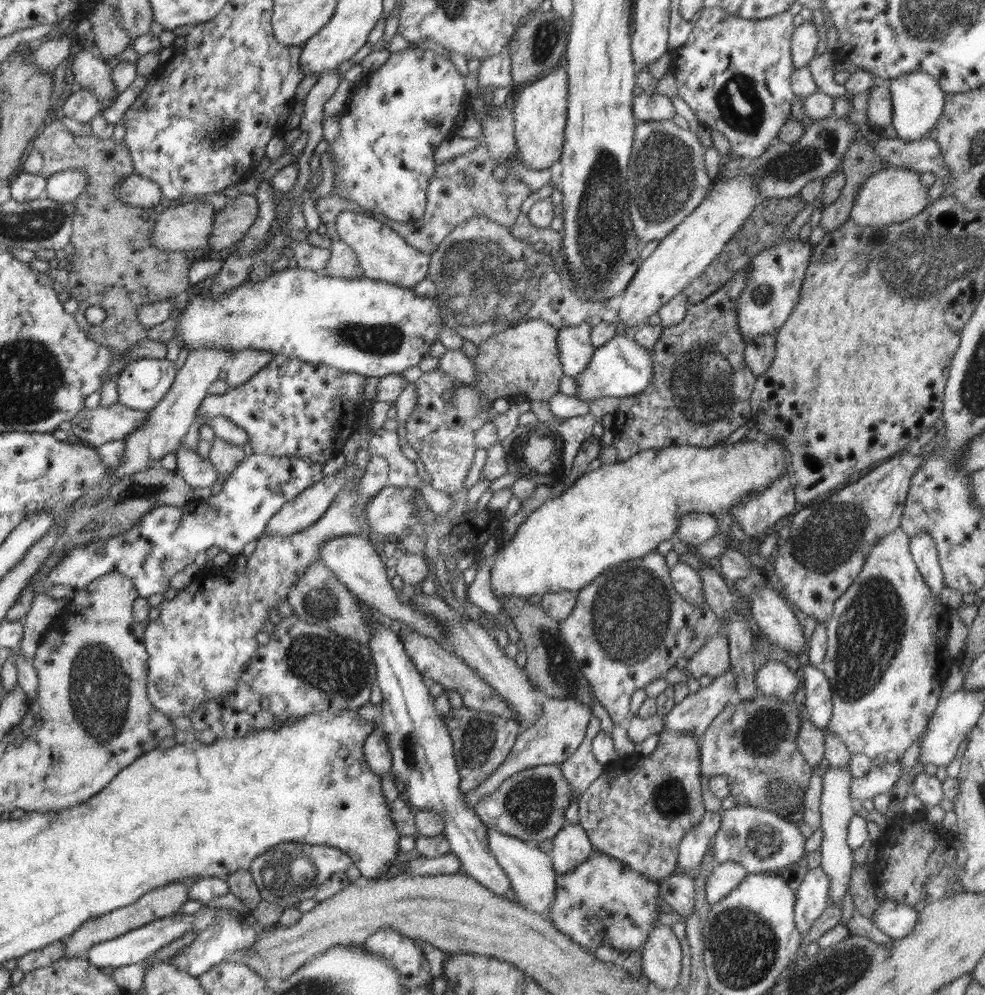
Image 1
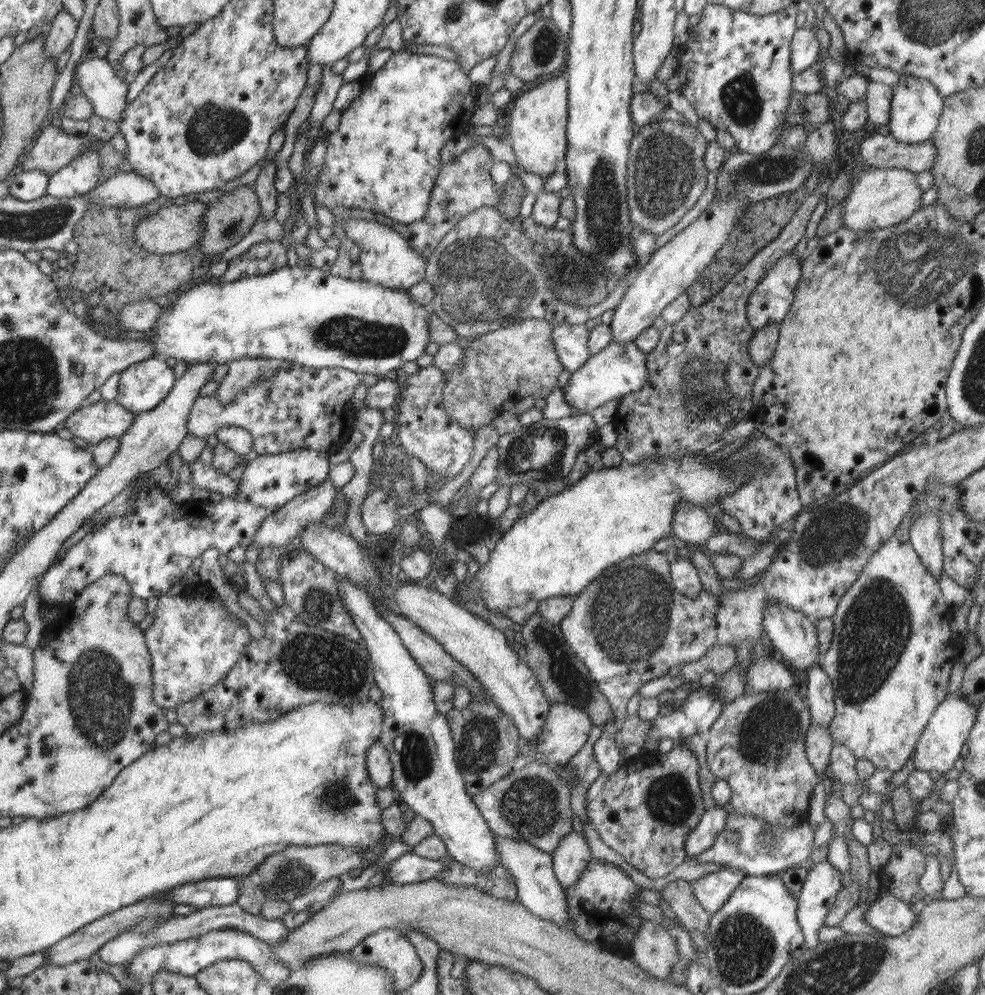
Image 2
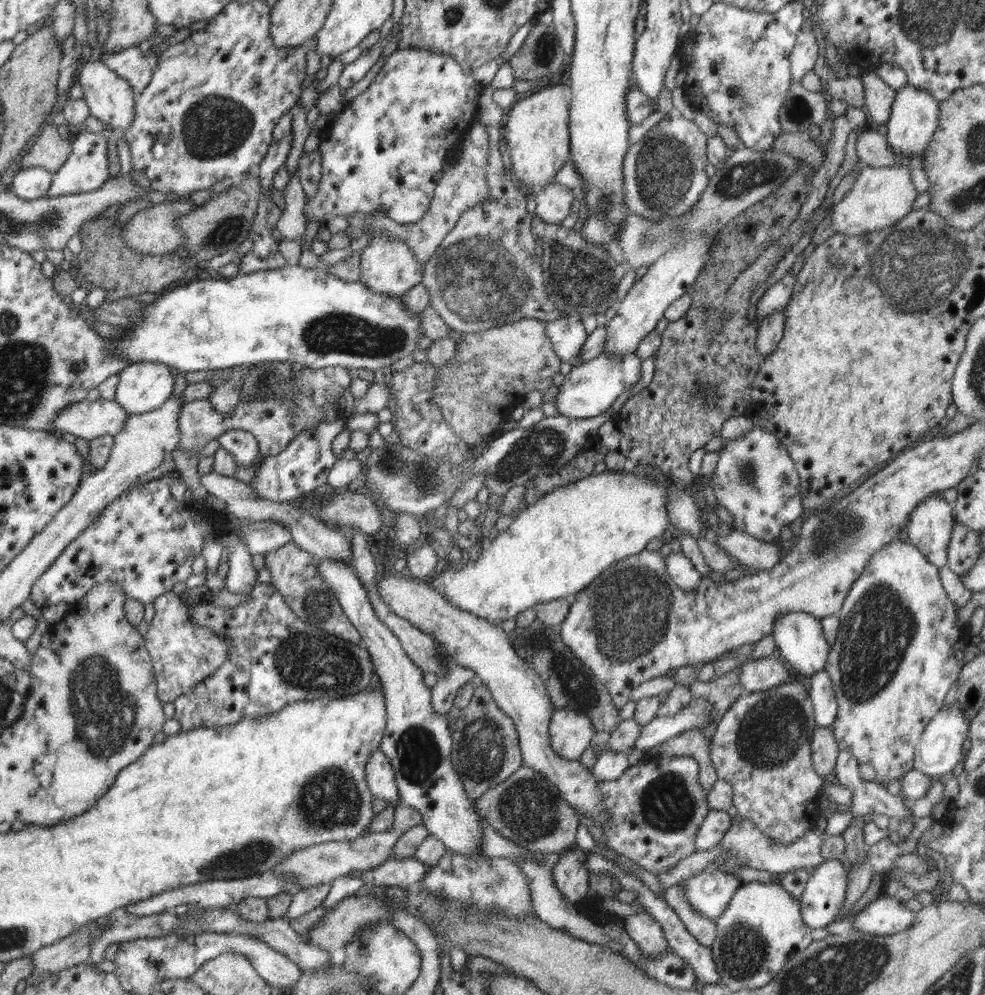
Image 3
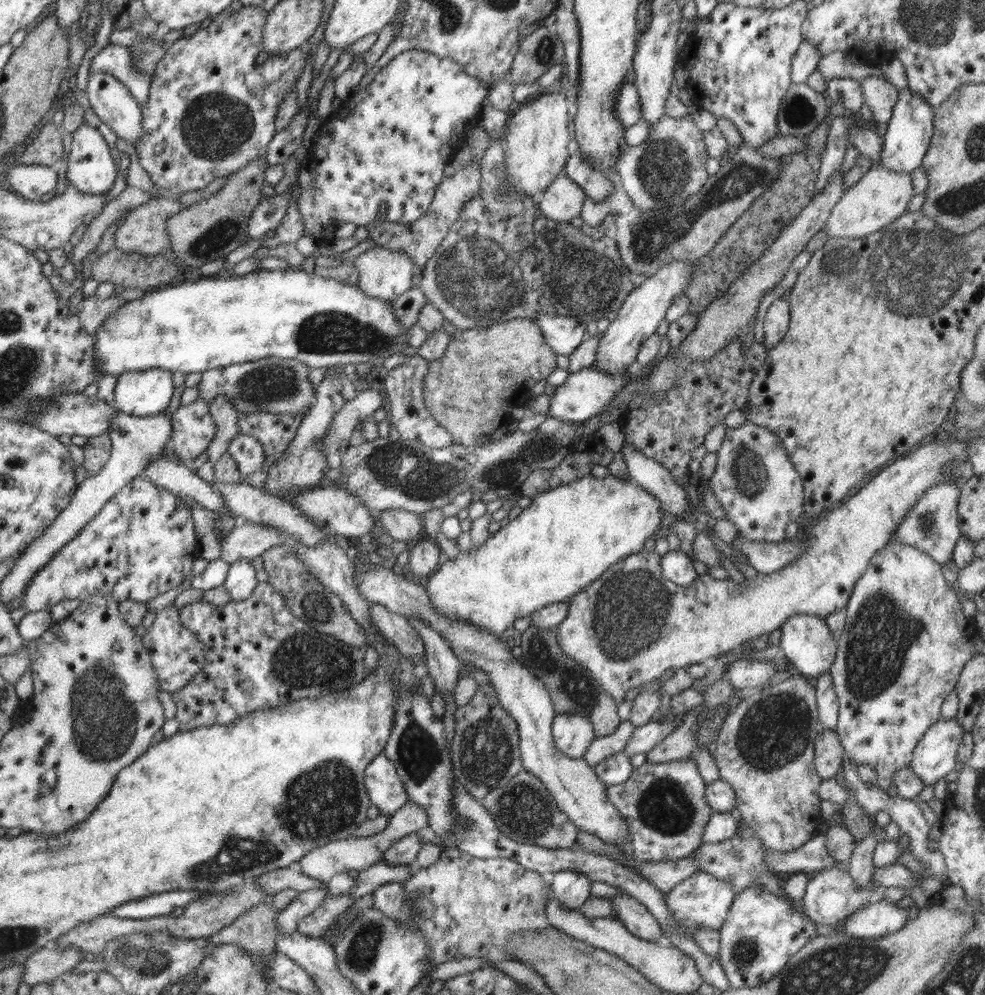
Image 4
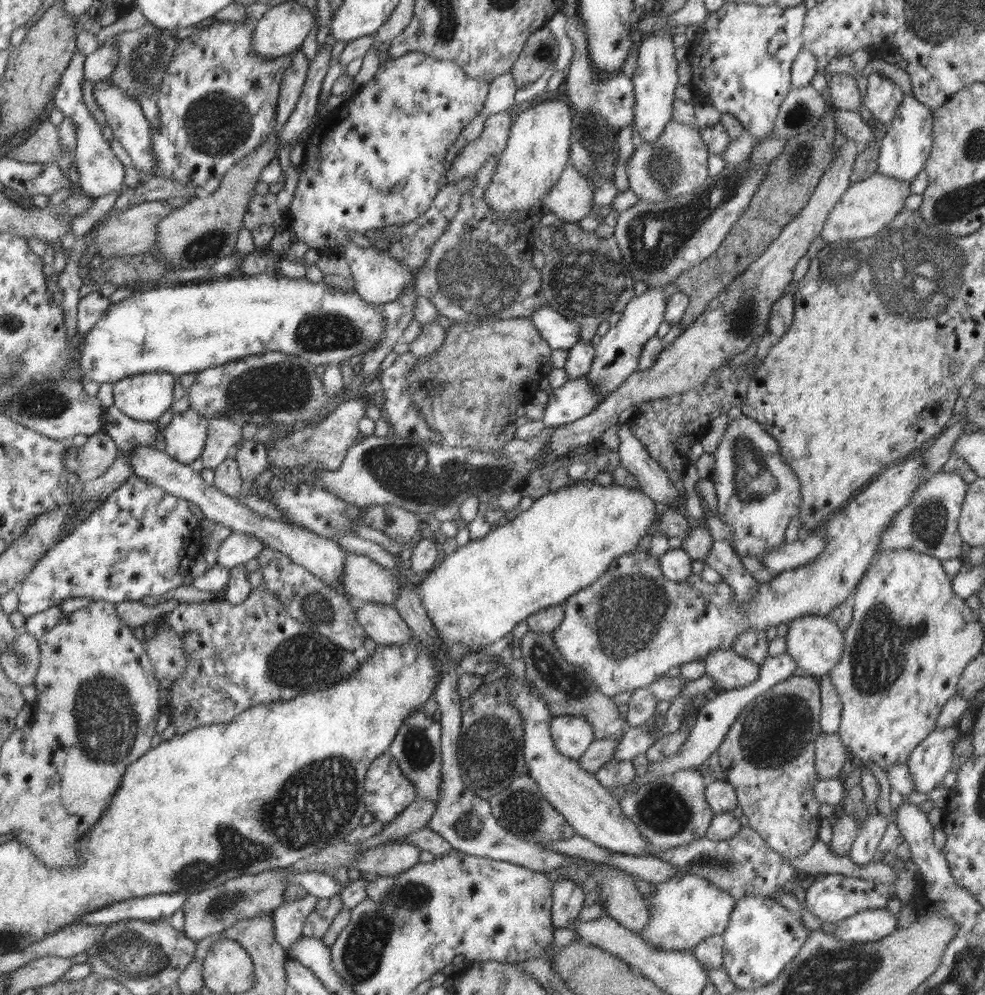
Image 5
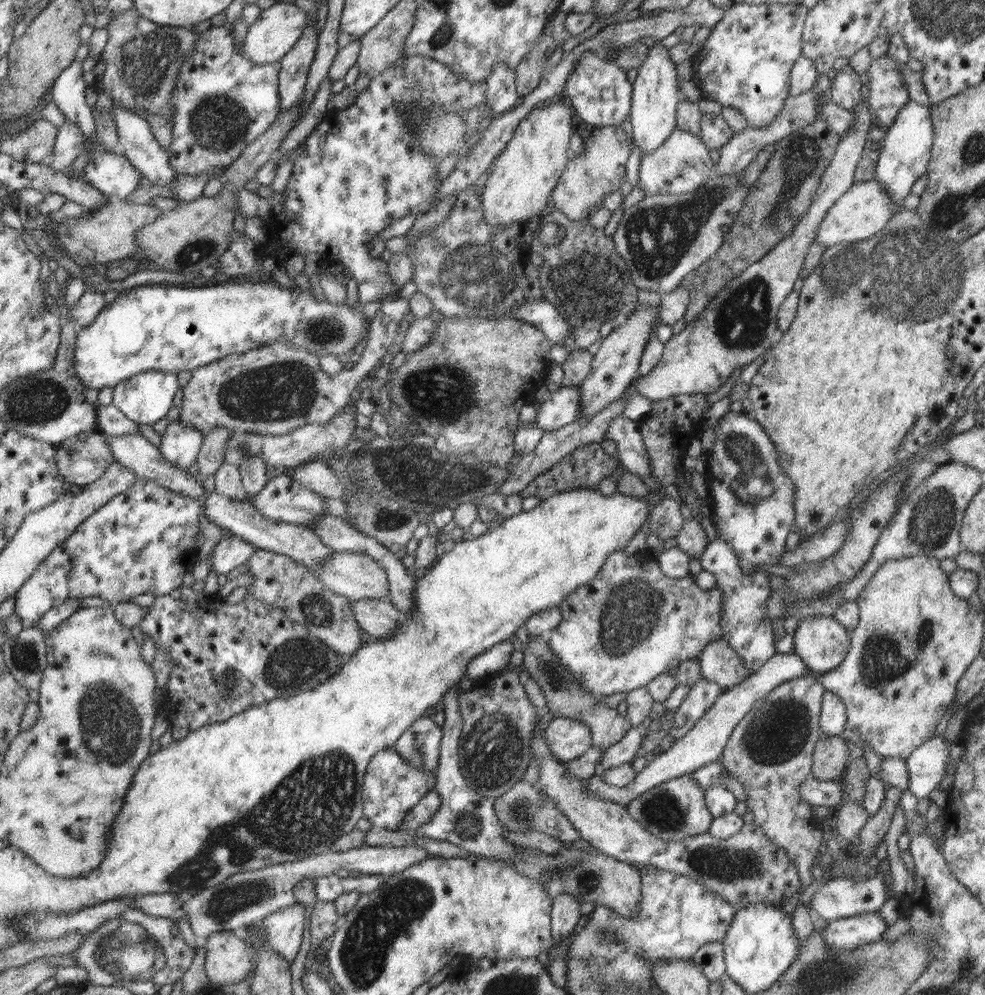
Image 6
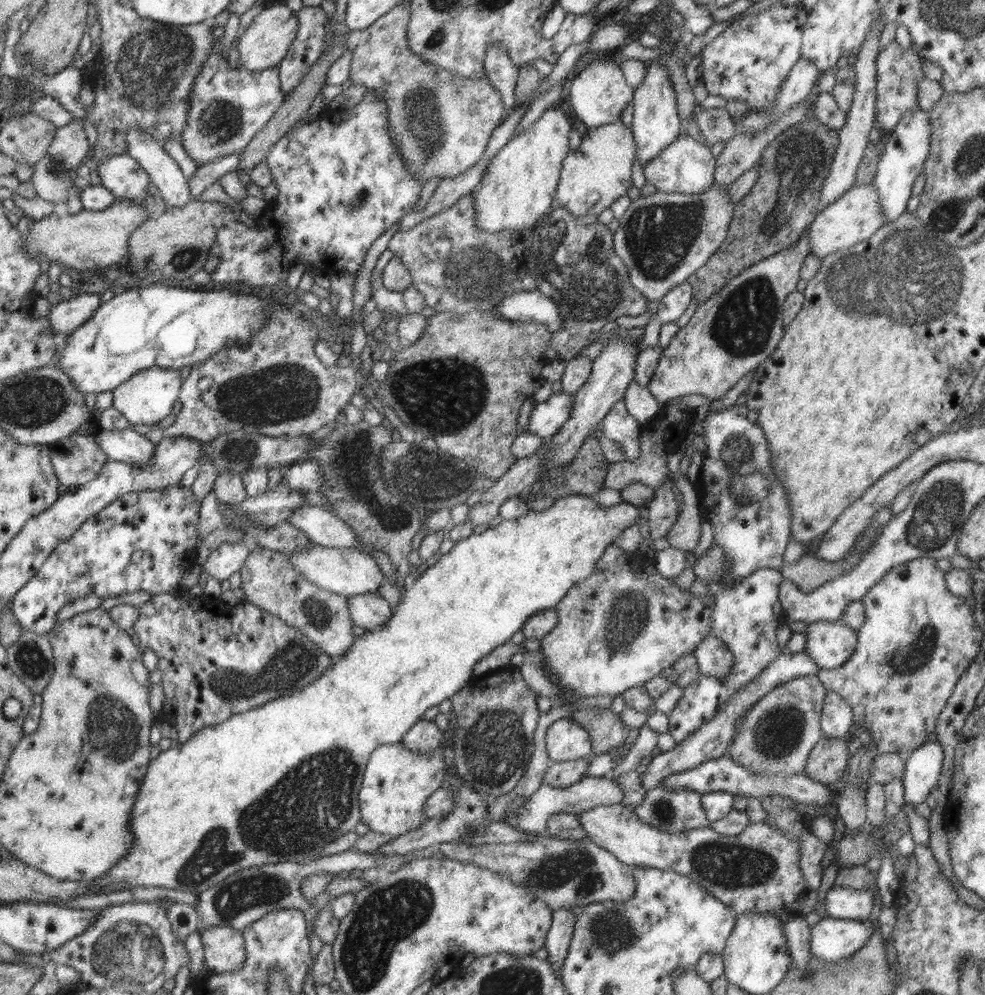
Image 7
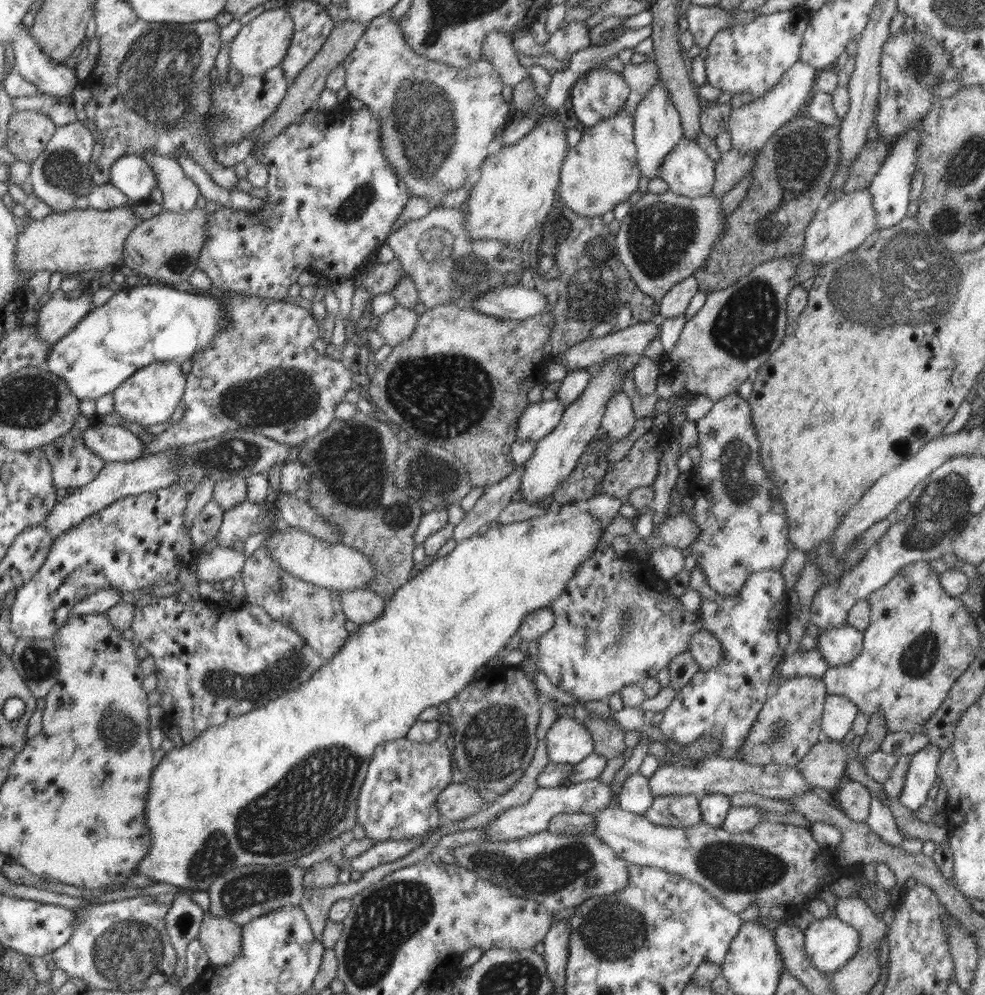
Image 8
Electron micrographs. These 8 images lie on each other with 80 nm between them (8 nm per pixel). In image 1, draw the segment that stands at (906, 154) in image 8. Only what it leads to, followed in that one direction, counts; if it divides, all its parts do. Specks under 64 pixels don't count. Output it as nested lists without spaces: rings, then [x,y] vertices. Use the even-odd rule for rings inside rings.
[[[906,73],[896,79],[886,81],[891,92],[892,122],[897,137],[914,142],[932,133],[940,115],[943,113],[945,92],[939,82],[926,73]]]

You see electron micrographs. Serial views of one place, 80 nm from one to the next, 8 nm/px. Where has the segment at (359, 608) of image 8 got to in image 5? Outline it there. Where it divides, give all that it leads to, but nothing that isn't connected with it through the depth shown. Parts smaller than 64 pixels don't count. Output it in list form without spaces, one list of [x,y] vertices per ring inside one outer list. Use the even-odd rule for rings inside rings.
[[[365,603],[355,610],[355,618],[377,647],[402,647],[415,636],[408,629],[396,607]]]

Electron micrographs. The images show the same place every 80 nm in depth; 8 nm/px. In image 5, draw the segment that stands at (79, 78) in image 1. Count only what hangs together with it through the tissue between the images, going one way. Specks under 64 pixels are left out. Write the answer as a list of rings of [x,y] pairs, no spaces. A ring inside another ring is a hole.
[[[109,78],[100,79],[93,84],[93,96],[96,104],[104,113],[107,125],[112,129],[113,136],[126,150],[137,171],[146,177],[156,177],[156,157],[152,151],[152,134],[149,122],[141,106],[133,97],[129,97],[120,87],[113,85]]]

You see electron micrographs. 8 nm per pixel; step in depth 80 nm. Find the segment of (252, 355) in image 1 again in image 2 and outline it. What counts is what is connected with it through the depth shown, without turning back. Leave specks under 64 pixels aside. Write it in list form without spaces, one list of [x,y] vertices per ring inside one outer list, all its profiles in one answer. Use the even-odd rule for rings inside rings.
[[[245,358],[228,362],[228,373],[219,383],[218,390],[214,396],[227,403],[236,398],[236,395],[253,384],[259,376],[265,372],[273,372],[284,364],[280,359],[269,358]]]

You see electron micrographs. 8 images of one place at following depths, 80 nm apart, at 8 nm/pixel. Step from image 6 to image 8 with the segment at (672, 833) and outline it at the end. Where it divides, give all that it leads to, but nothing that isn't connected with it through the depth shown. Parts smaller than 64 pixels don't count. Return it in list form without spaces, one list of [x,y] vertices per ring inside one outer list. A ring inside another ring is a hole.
[[[656,795],[643,816],[652,824],[678,829],[704,822],[696,795]]]

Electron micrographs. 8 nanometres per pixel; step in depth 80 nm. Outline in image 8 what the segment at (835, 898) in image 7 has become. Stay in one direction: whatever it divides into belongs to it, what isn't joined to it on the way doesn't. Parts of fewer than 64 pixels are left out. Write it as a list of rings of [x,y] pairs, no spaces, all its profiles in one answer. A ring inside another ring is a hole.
[[[842,898],[836,901],[838,920],[848,923],[859,932],[859,950],[868,949],[878,954],[879,944],[886,932],[882,918],[875,915],[869,904],[862,898]]]

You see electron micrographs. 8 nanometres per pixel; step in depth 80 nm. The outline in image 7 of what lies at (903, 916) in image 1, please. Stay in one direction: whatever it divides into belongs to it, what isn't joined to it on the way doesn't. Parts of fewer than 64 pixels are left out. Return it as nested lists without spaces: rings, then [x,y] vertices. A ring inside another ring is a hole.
[[[824,917],[811,928],[811,954],[827,963],[849,957],[874,932],[872,921],[851,921]]]

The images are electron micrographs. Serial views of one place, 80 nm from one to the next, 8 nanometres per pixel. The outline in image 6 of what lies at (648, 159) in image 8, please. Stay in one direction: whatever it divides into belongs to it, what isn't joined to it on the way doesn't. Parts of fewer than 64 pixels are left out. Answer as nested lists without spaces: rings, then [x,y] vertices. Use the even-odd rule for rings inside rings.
[[[663,44],[650,47],[647,57],[637,69],[636,80],[633,82],[629,117],[635,146],[638,146],[642,152],[658,150],[677,126],[677,104],[681,100],[682,94],[676,79],[676,65],[670,59],[667,48]]]

